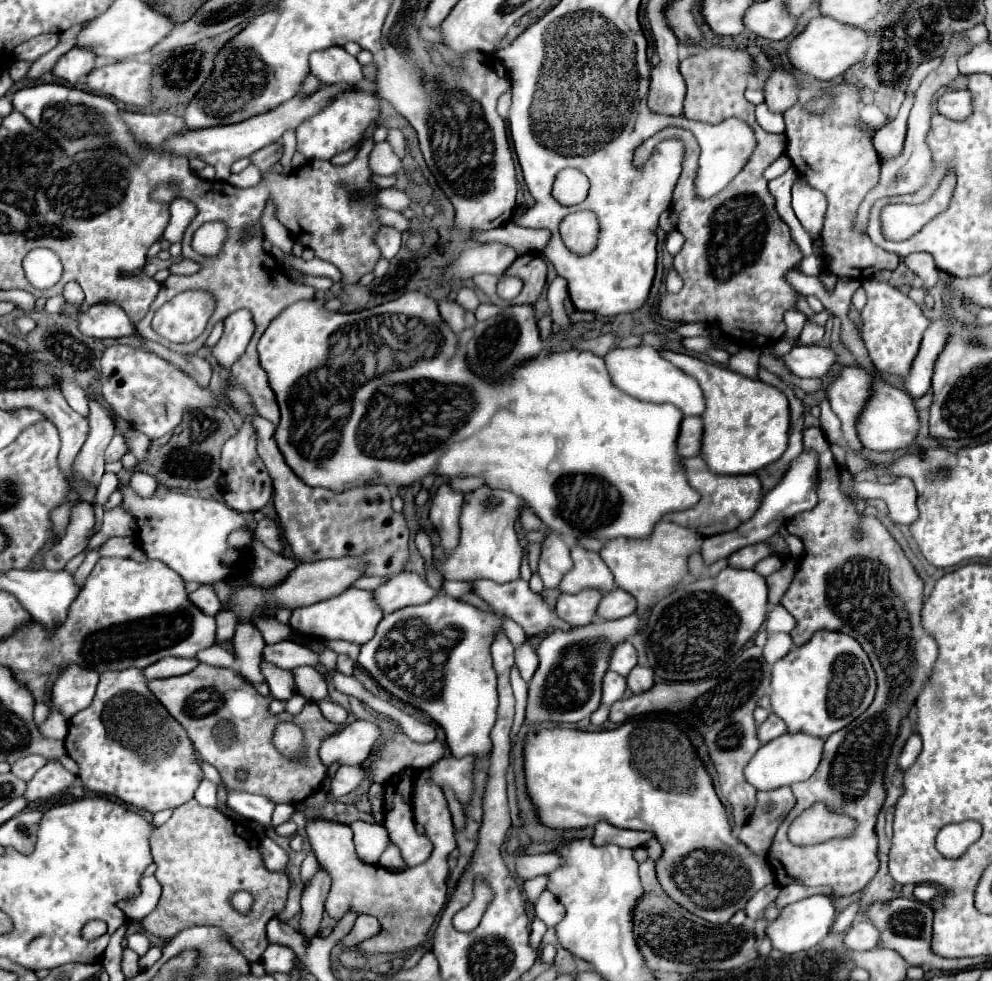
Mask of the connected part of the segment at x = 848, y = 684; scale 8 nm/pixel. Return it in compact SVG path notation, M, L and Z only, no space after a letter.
M815 632L815 636L807 644L793 648L785 658L781 658L773 666L771 710L787 724L789 734L805 732L809 736L827 738L833 732L851 724L857 716L861 716L871 706L875 692L877 692L875 672L859 642L841 632Z

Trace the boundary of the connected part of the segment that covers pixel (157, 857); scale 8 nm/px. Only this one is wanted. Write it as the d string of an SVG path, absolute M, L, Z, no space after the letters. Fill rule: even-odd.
M195 800L179 806L173 812L173 816L163 826L157 826L157 830L151 836L151 854L157 864L155 878L163 886L163 894L161 894L157 908L149 916L143 918L145 930L165 940L171 940L175 934L191 926L217 926L223 930L223 934L227 936L233 948L237 948L247 960L259 962L261 954L265 952L269 944L267 930L265 930L267 920L271 920L285 908L289 878L285 872L271 872L265 868L257 840L259 836L251 828L242 827L233 818L225 816L217 809L199 806ZM241 890L253 896L253 906L247 914L237 912L231 904L233 894Z

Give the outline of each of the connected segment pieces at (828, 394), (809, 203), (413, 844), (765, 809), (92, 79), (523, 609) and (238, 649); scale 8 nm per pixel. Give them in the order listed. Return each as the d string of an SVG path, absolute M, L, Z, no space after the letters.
M845 366L825 388L825 398L843 424L843 440L855 452L863 448L855 432L855 420L865 406L869 388L871 376L857 366Z
M801 176L793 184L793 210L803 228L809 232L809 236L817 240L823 228L827 200L819 190L811 188Z
M405 770L385 784L385 828L393 844L401 850L403 860L409 866L419 866L431 856L433 842L415 829L411 806L413 776L413 770Z
M789 786L771 792L757 792L757 806L749 822L741 828L739 840L747 844L755 854L765 856L769 852L777 828L781 826L793 804L795 798Z
M123 60L89 72L85 84L93 94L111 96L131 106L145 106L151 100L149 78L151 78L151 64L137 60Z
M521 578L507 582L507 584L495 584L491 580L479 580L479 582L471 582L471 586L473 586L473 592L477 596L481 596L485 602L489 602L499 614L513 618L525 630L527 636L547 632L547 630L555 630L555 628L571 628L569 624L563 624L563 620L559 620L555 616L555 612L549 610L549 606L543 602L543 598L539 594L531 592L529 584Z
M239 626L233 638L233 654L235 654L235 668L247 676L251 684L263 684L265 676L261 674L261 650L265 642L257 628L251 626Z

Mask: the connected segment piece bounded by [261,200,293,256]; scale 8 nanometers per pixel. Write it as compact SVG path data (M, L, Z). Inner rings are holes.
M269 200L263 214L261 214L261 226L263 226L263 234L265 238L273 244L279 246L287 256L291 256L291 248L293 248L293 240L287 232L287 228L283 228L283 224L275 218L275 204Z

